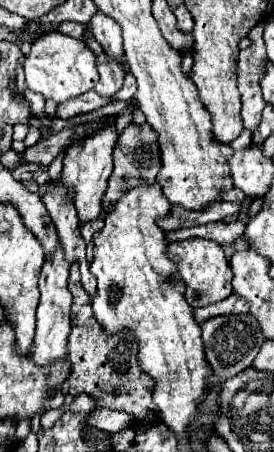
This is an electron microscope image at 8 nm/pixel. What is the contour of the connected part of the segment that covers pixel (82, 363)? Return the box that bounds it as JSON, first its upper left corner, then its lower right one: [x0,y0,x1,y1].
[67,266,157,418]

